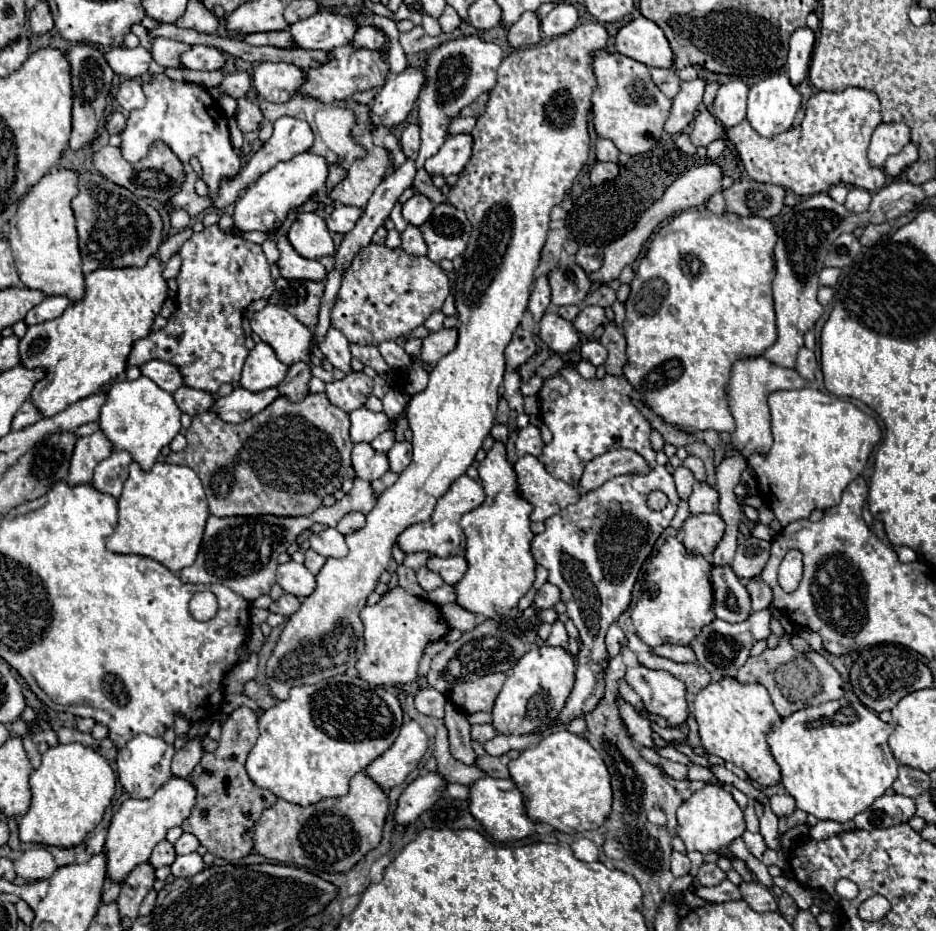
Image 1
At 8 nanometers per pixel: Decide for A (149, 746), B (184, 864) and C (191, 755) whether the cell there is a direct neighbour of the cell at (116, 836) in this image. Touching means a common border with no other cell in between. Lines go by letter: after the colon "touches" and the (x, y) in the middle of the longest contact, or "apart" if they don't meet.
A: touches (154, 792)
B: apart
C: touches (180, 776)

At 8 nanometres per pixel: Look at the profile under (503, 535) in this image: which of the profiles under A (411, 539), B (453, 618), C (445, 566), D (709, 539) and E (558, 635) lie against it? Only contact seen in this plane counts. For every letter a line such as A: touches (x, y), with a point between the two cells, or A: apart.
A: touches (468, 512)
B: touches (468, 610)
C: touches (465, 571)
D: apart
E: apart

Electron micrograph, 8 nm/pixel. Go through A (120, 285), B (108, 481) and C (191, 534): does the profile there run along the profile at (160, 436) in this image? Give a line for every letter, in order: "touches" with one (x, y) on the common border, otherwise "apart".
A: touches (113, 381)
B: touches (125, 450)
C: touches (142, 468)

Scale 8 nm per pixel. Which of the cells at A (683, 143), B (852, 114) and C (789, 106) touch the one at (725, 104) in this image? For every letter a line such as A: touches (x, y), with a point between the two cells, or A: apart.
A: apart
B: touches (721, 122)
C: touches (746, 102)

